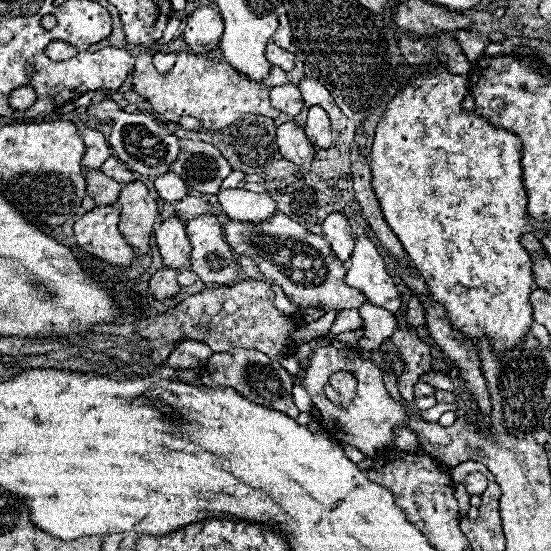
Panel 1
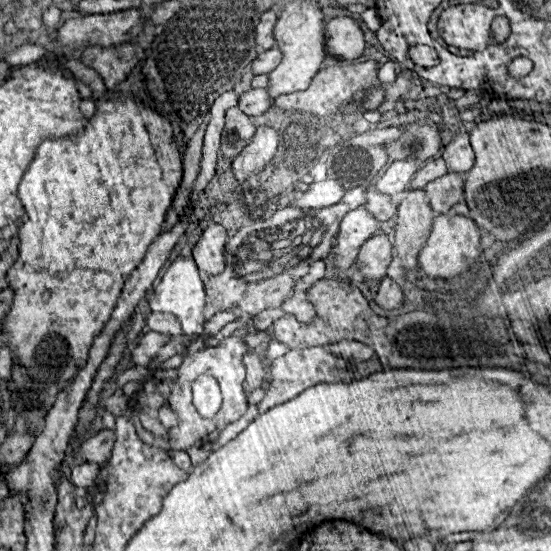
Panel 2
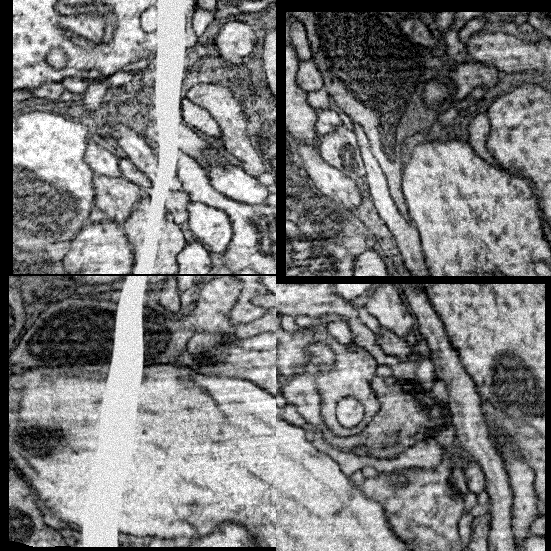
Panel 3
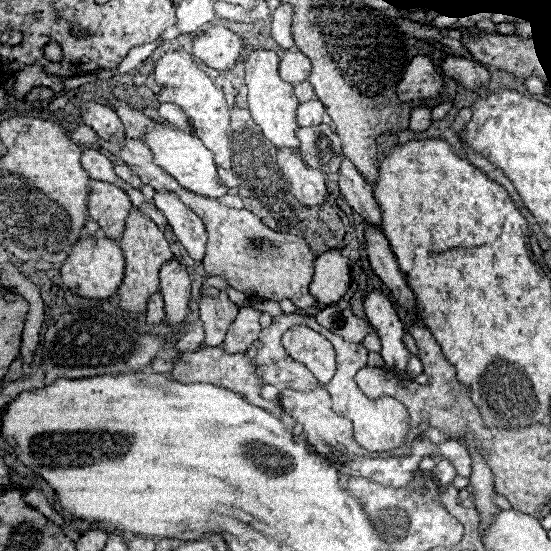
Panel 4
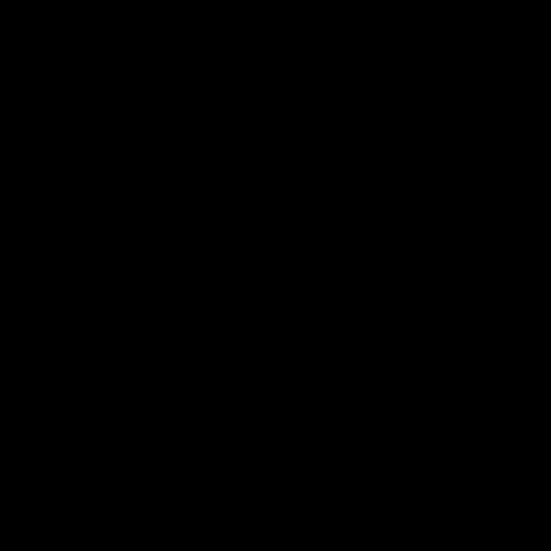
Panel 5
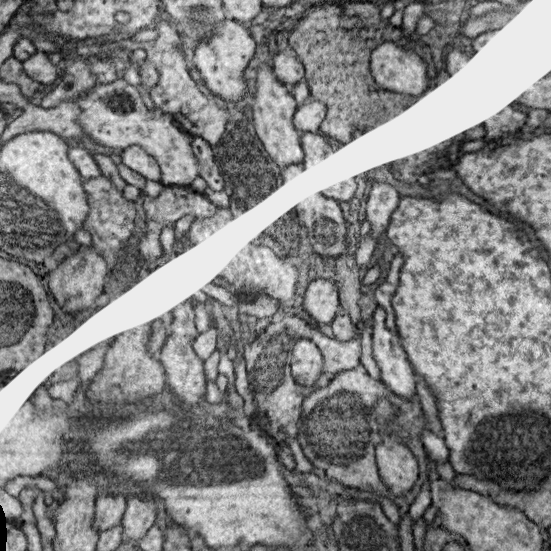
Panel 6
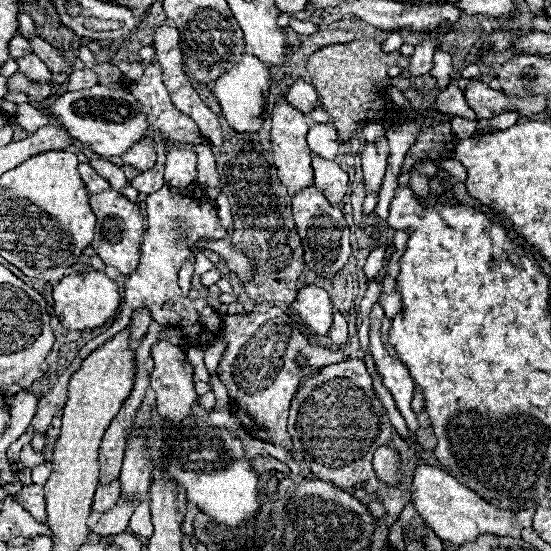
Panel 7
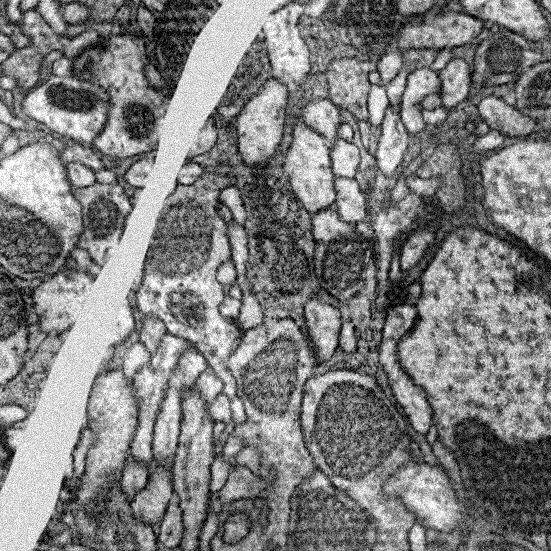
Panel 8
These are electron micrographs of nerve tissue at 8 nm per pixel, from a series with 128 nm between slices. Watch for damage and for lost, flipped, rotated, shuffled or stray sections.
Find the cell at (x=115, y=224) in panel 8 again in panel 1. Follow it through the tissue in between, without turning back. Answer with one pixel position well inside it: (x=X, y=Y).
(x=106, y=192)

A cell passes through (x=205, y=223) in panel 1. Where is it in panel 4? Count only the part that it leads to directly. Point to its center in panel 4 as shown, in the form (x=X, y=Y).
(x=186, y=226)

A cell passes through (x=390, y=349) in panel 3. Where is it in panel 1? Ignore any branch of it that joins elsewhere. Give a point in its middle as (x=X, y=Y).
(x=417, y=354)

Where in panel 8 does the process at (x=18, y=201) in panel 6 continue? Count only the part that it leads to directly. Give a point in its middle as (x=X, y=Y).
(x=28, y=220)

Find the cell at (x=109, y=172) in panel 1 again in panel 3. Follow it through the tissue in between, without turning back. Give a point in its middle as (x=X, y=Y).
(x=129, y=170)

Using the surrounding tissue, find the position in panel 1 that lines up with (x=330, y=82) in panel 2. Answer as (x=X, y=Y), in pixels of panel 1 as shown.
(x=220, y=82)

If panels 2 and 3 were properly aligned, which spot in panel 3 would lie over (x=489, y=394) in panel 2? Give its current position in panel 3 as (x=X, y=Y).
(x=47, y=387)

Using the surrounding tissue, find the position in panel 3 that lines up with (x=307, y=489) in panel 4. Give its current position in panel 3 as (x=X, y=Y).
(x=311, y=498)

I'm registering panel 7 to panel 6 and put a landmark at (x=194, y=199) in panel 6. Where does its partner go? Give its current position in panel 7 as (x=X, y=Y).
(x=202, y=210)

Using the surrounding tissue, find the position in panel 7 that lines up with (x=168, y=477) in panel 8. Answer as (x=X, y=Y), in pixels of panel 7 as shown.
(x=144, y=465)

